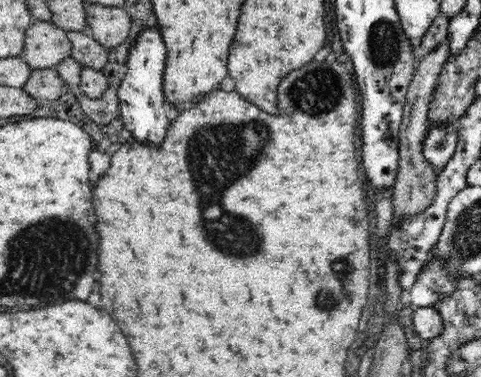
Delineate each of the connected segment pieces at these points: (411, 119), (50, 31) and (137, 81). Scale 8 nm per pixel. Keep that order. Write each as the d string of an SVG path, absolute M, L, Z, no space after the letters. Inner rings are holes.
M446 38L433 50L421 52L416 60L413 79L405 96L406 104L403 110L402 125L399 129L398 174L396 174L396 182L392 186L395 224L400 224L404 216L416 216L416 214L424 212L436 198L437 172L426 162L422 154L422 147L424 137L430 128L427 114L433 94L437 89L441 70L449 58L449 42Z
M34 21L25 32L24 50L20 56L32 70L52 69L71 56L67 31L52 22Z
M157 25L144 27L129 48L127 71L117 90L119 115L133 139L158 145L166 136L169 121L164 111L163 76L166 68L166 45Z

